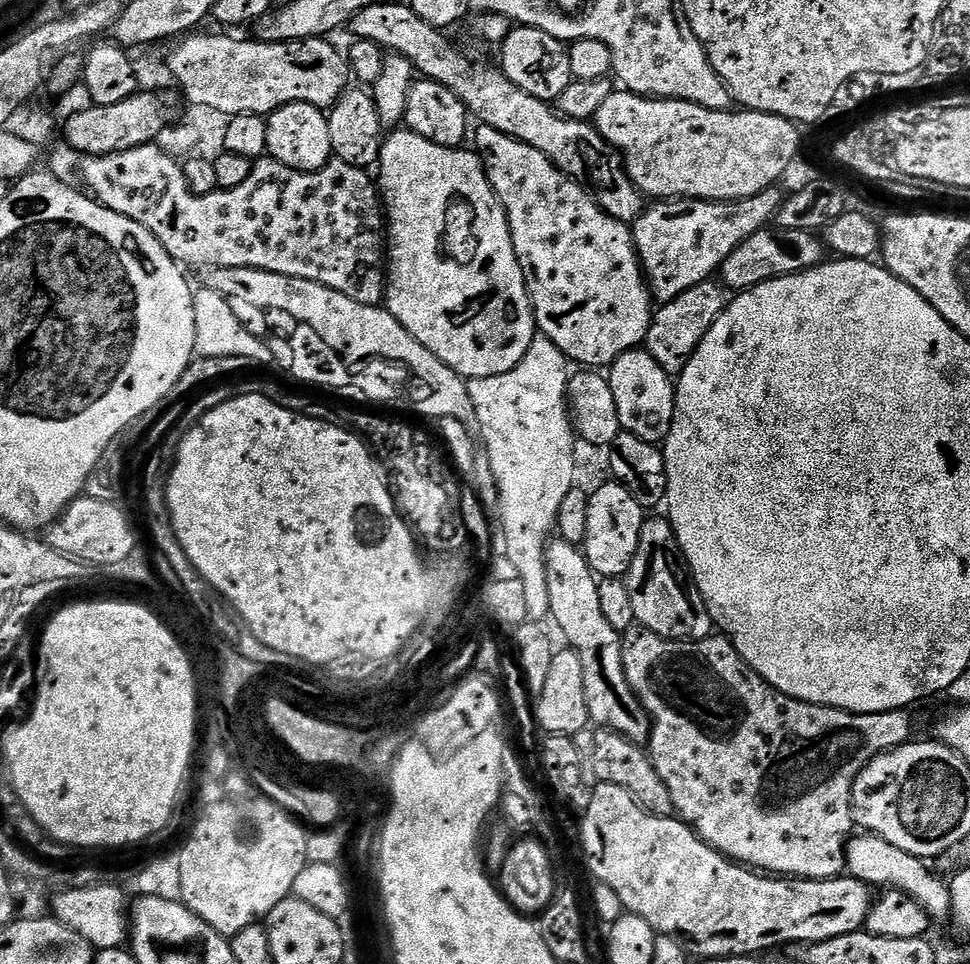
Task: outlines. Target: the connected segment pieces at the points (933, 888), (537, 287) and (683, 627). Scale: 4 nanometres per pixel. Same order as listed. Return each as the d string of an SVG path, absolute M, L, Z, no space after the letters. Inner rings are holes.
M856 834L848 841L846 849L846 872L855 880L866 881L870 886L884 885L905 897L917 900L933 921L949 919L952 911L952 899L948 893L948 884L940 881L925 861L918 856L906 854L906 850L898 850L898 846L890 846L881 836ZM860 835L860 836L859 836Z
M483 126L475 129L474 140L476 136L475 151L478 153L480 160L484 164L484 173L488 175L490 186L495 190L496 197L500 199L500 204L504 208L504 213L508 219L508 225L512 231L512 241L518 262L522 266L524 281L528 287L528 297L532 299L532 313L536 319L536 327L539 335L550 338L558 350L573 365L582 364L588 370L604 370L614 363L618 357L627 352L639 349L647 341L648 331L652 325L654 315L654 297L646 283L644 270L640 266L640 258L636 254L636 247L632 242L632 229L629 225L618 222L610 218L610 214L603 212L596 205L595 199L579 184L575 184L566 174L559 172L556 167L546 158L546 154L538 154L534 146L526 146L522 141L510 138L493 128Z
M663 515L656 516L653 520L652 517L645 519L642 534L638 538L638 550L626 573L626 583L630 590L630 602L634 602L634 614L639 627L650 630L667 640L697 641L713 635L712 615L708 613L706 602L696 588L696 583L692 581L688 565L684 563L684 555L680 552L672 523Z

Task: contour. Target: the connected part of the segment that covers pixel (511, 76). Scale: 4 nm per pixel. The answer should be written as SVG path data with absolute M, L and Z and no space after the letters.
M523 26L513 27L504 43L499 45L498 52L498 67L504 73L504 77L534 98L555 102L562 94L562 90L566 90L566 86L573 82L568 48L558 38L550 38L550 34L542 30Z

